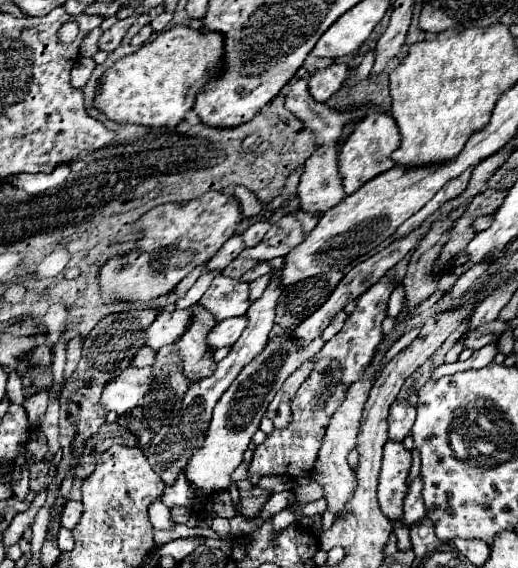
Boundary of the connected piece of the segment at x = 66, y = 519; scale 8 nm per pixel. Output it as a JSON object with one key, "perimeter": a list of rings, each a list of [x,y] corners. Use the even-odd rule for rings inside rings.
{"perimeter":[[[69,499],[69,501],[65,503],[65,509],[63,509],[61,525],[63,525],[65,529],[73,529],[73,527],[77,525],[81,513],[83,513],[83,505],[81,505],[81,501],[71,501],[71,499]]]}

